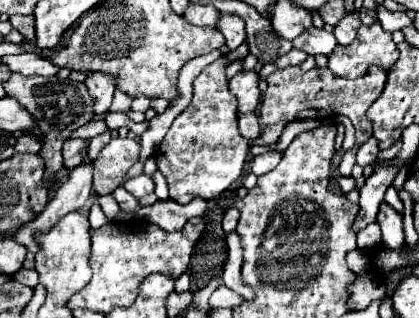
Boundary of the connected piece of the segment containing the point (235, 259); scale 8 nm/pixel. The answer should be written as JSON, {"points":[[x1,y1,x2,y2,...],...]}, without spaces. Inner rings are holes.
{"points":[[231,233,227,235,227,247,229,247,229,257,227,257,227,263,223,267,223,283,233,289,235,293,239,293,245,301,253,301,255,299,255,293,253,289,249,289,243,281,241,281,241,265,243,265,243,249,241,249,241,243,239,243,239,237,237,233]]}

